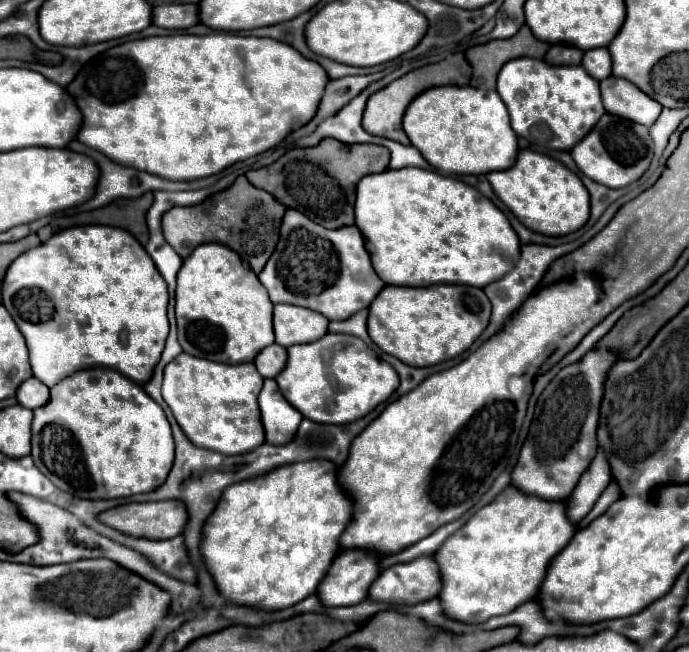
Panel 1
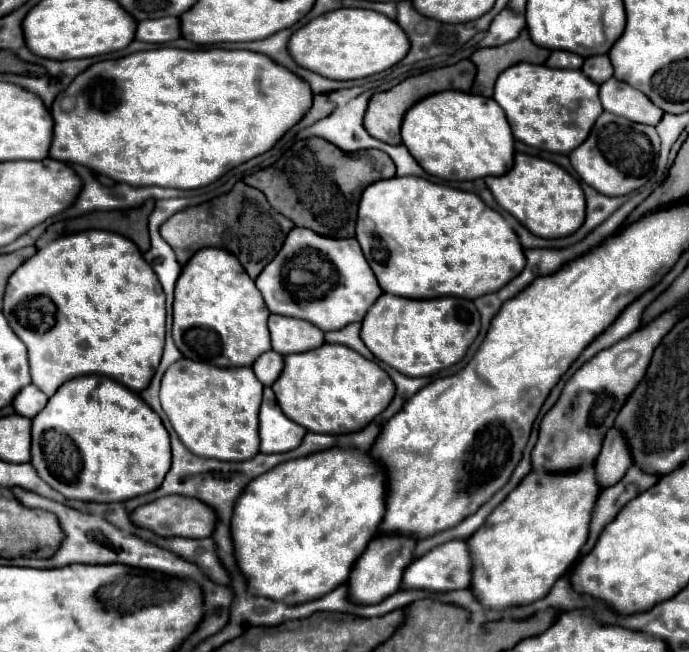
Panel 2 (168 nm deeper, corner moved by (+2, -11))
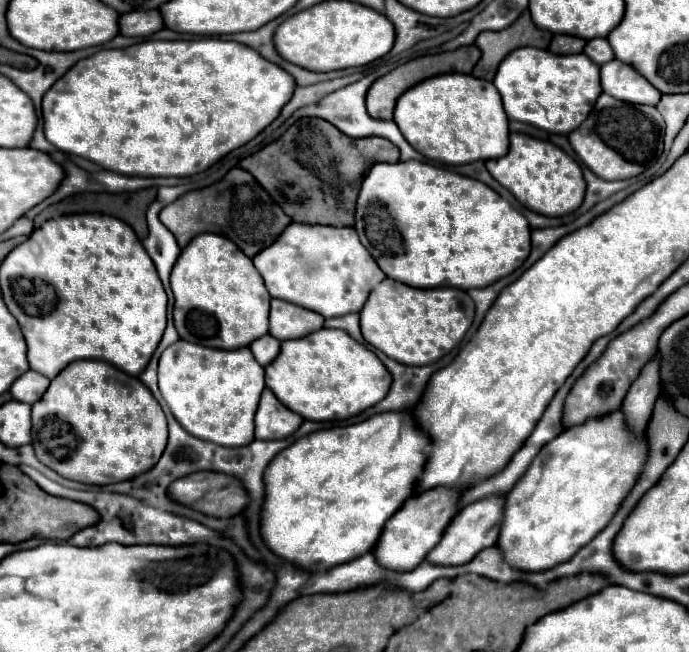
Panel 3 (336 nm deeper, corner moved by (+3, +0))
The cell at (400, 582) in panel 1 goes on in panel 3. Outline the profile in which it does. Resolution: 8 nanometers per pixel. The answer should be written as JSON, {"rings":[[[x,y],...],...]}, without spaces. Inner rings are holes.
{"rings":[[[491,496],[463,508],[445,528],[439,544],[425,556],[425,560],[429,560],[429,564],[467,564],[469,560],[473,560],[473,556],[477,556],[477,552],[495,546],[503,516],[503,504],[503,496]]]}

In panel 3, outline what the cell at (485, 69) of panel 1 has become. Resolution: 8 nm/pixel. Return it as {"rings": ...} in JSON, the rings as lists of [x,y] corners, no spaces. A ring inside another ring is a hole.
{"rings":[[[525,10],[509,28],[499,30],[499,32],[481,32],[475,40],[475,46],[481,50],[481,58],[473,68],[475,78],[485,78],[493,80],[495,70],[499,62],[513,52],[515,48],[521,46],[535,46],[535,48],[547,48],[551,42],[551,32],[539,30],[529,12]]]}

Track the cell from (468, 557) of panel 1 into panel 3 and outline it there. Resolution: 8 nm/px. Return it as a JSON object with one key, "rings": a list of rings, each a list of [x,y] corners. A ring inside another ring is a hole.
{"rings":[[[617,410],[563,430],[533,458],[527,472],[505,494],[497,548],[511,568],[539,572],[569,560],[581,546],[605,528],[625,494],[633,488],[645,464],[647,440],[635,440],[625,430]]]}

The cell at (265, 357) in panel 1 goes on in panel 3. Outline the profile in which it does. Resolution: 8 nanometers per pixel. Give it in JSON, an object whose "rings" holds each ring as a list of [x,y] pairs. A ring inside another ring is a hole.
{"rings":[[[265,334],[261,336],[261,340],[255,340],[251,344],[251,352],[255,356],[255,360],[261,364],[261,366],[267,366],[271,364],[275,358],[277,358],[277,352],[279,352],[279,340],[273,338],[271,334]]]}

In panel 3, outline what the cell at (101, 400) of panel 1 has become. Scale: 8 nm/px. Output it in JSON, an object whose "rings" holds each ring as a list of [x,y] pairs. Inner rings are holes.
{"rings":[[[77,360],[61,370],[49,384],[47,392],[33,404],[33,448],[37,458],[63,478],[83,484],[115,484],[131,480],[157,464],[167,444],[167,420],[139,378],[127,376],[103,360]]]}

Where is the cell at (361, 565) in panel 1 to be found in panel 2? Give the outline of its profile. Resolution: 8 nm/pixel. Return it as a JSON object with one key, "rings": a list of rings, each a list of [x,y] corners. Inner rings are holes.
{"rings":[[[378,535],[376,539],[372,539],[368,549],[356,561],[352,575],[348,579],[354,603],[378,603],[388,595],[394,595],[400,589],[404,569],[414,561],[416,543],[418,541],[414,537],[402,537],[402,535]]]}

